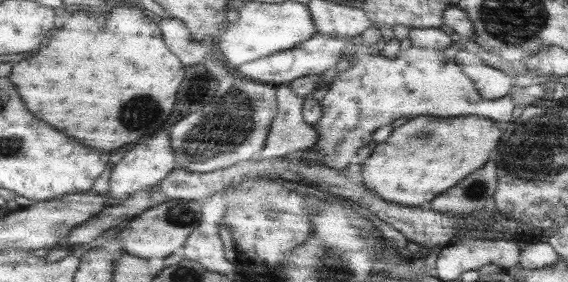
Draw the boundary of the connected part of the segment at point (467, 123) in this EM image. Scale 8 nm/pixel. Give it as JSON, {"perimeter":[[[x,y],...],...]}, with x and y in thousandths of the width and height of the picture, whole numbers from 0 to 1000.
{"perimeter":[[[731,418],[657,525],[657,546],[632,582],[632,631],[639,667],[681,716],[755,738],[748,723],[762,716],[766,695],[854,582],[875,482],[875,440],[857,418]]]}

